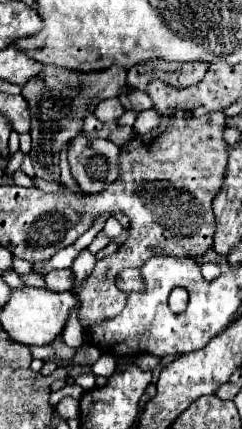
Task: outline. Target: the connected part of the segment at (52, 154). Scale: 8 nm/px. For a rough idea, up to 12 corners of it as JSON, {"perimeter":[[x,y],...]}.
{"perimeter":[[45,66],[23,88],[35,176],[59,182],[59,150],[125,72]]}

